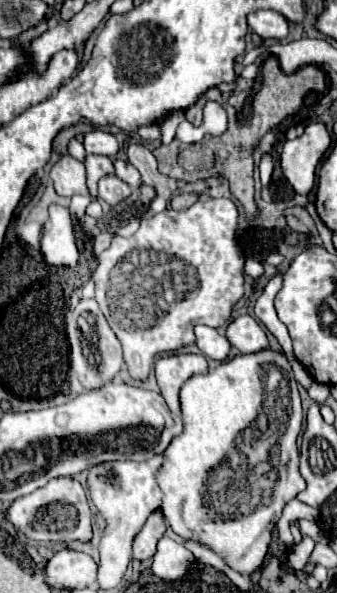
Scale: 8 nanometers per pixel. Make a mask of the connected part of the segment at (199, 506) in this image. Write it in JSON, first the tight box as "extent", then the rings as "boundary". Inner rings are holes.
{"extent":[160,348,306,576],"boundary":[[[266,348],[252,354],[238,354],[226,358],[218,368],[210,370],[208,374],[192,376],[180,390],[180,404],[182,404],[182,418],[184,418],[184,432],[176,436],[164,452],[164,470],[160,474],[160,490],[162,490],[162,512],[178,534],[180,542],[194,540],[200,544],[210,546],[218,552],[226,564],[250,576],[264,560],[270,544],[270,534],[276,520],[282,514],[284,504],[294,498],[302,488],[306,488],[300,472],[298,472],[298,448],[296,438],[302,429],[302,403],[295,380],[292,366],[284,352]],[[262,372],[288,372],[290,386],[290,410],[288,410],[288,424],[286,432],[282,434],[276,453],[278,454],[278,480],[272,488],[270,502],[256,506],[254,500],[240,510],[238,506],[224,512],[224,504],[208,490],[208,476],[220,466],[222,460],[234,450],[234,440],[238,434],[248,428],[264,404],[264,384]]]}

